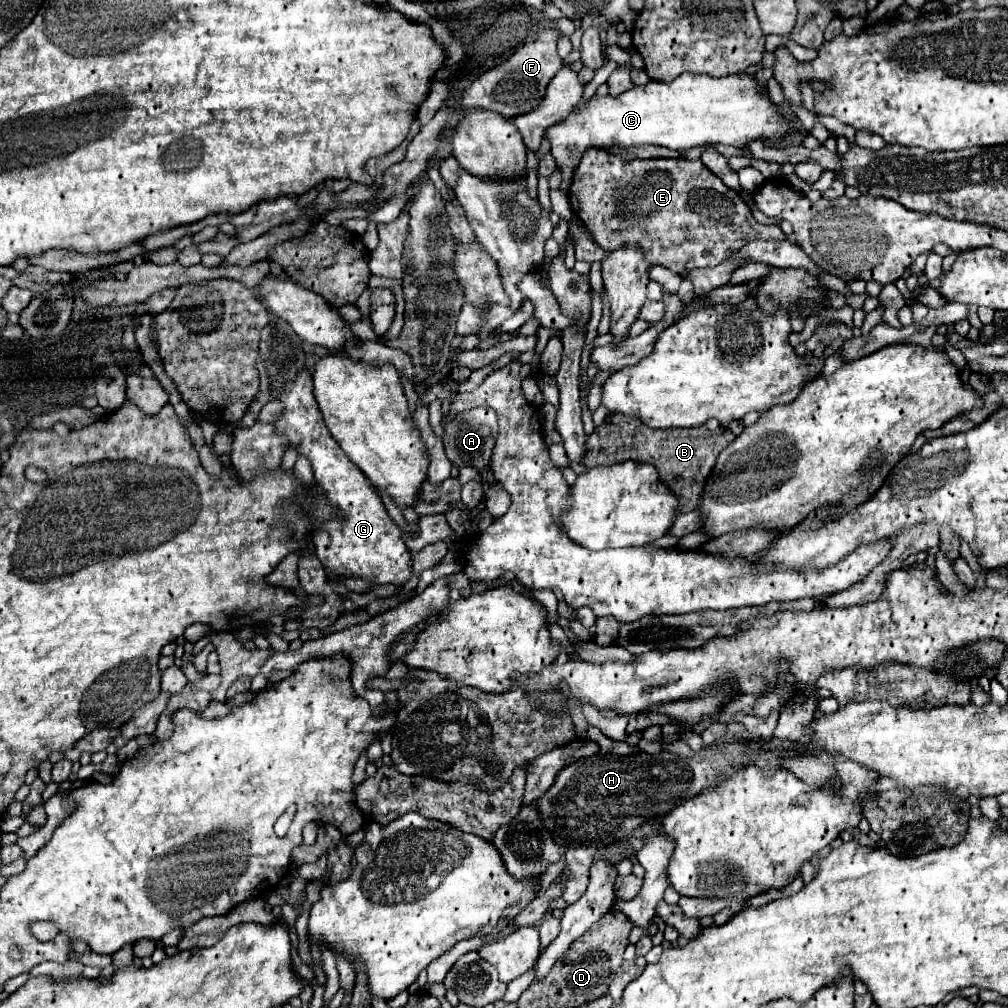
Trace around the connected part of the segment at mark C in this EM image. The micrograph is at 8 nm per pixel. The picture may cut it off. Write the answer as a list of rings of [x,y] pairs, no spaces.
[[[683,72],[671,84],[649,82],[635,86],[617,98],[593,96],[583,104],[579,112],[571,114],[565,122],[559,122],[547,130],[551,142],[551,154],[563,172],[561,190],[567,192],[571,176],[587,148],[609,146],[639,146],[657,144],[671,150],[687,150],[707,144],[729,144],[735,148],[747,148],[755,140],[769,140],[777,144],[789,132],[787,118],[771,102],[767,88],[759,84],[755,74],[737,72],[713,78],[709,74]]]

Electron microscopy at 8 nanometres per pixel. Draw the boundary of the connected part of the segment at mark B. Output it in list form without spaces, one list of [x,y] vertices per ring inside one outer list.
[[[609,414],[601,426],[595,426],[595,432],[587,438],[587,456],[583,460],[585,466],[601,466],[601,464],[617,464],[625,460],[653,464],[659,470],[659,476],[667,482],[671,492],[679,498],[679,512],[691,512],[701,504],[703,484],[709,478],[717,456],[735,440],[729,428],[707,430],[705,426],[697,428],[667,428],[655,430],[647,428],[639,418]]]

